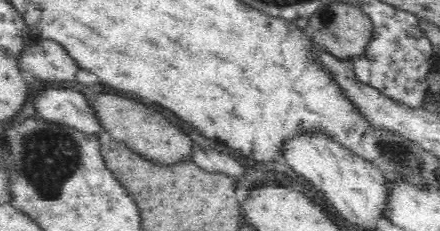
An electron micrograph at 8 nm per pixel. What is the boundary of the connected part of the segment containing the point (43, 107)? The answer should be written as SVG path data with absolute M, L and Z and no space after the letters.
M47 87L47 91L37 93L33 99L37 115L63 123L80 133L98 138L98 141L108 136L105 126L99 120L99 114L95 106L89 103L89 97L73 91L73 89L59 89L59 87Z

